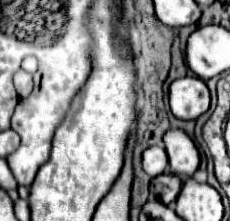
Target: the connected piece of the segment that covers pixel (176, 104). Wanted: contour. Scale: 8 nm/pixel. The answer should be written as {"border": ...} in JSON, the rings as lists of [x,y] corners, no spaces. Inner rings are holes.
{"border":[[[184,76],[170,86],[170,110],[178,120],[196,120],[210,108],[206,82],[196,76]]]}

